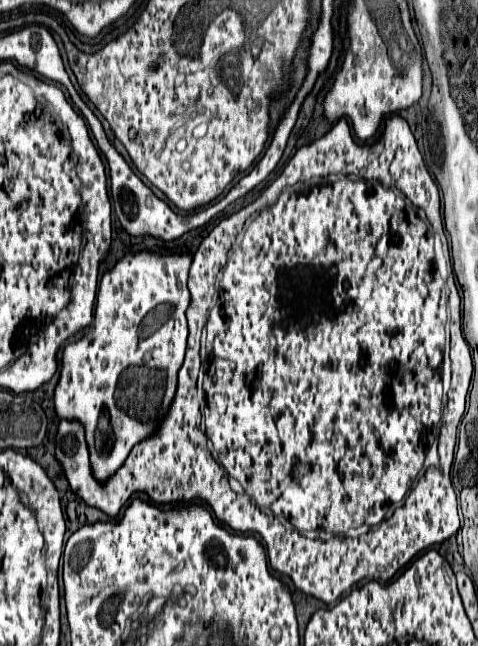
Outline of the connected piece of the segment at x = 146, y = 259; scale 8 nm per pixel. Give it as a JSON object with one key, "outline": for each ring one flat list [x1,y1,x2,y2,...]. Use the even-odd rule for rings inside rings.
{"outline":[[147,250,127,254,101,278,93,328,63,350,61,378,55,388,55,410,59,418,77,418,85,424,93,476,99,482,107,480,125,462,129,450,137,442,155,432,175,396,177,370,183,364,187,348,185,310,191,300,187,290,189,266,189,254,159,256],[103,418,107,418,107,428,101,426,99,432,99,420]]}

